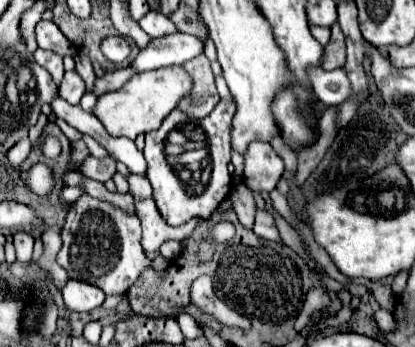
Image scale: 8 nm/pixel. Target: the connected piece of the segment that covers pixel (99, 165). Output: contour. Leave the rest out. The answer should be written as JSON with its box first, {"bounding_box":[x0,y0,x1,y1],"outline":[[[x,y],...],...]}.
{"bounding_box":[80,156,116,182],"outline":[[[88,156],[82,166],[80,166],[80,172],[88,178],[94,178],[98,182],[106,182],[110,180],[114,174],[116,174],[116,162],[114,158],[104,158],[104,160],[98,160],[94,156]]]}

